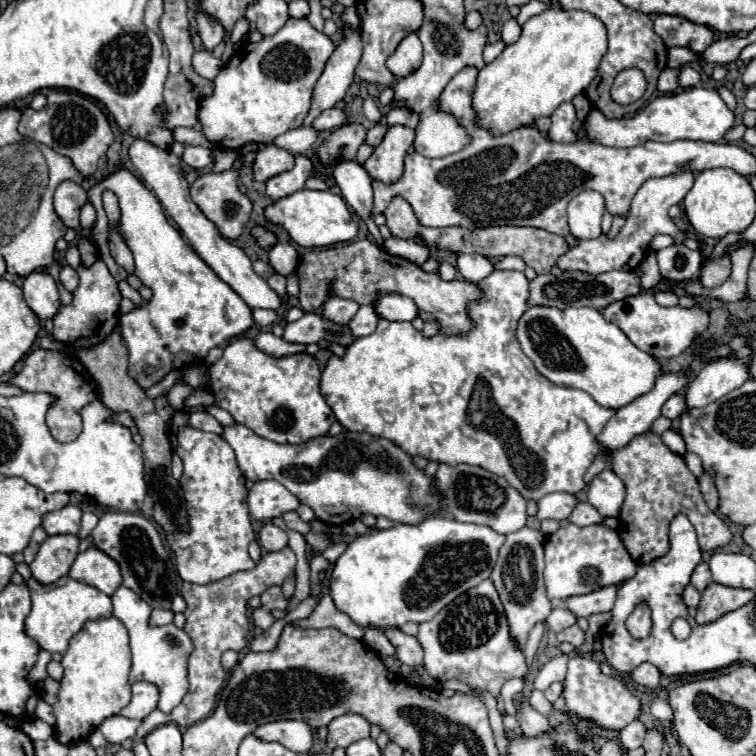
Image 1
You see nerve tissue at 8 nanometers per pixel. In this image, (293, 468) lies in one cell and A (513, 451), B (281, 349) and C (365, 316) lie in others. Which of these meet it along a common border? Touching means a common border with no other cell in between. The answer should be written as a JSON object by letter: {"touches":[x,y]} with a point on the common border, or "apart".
{"A":{"touches":[380,437]},"B":"apart","C":"apart"}

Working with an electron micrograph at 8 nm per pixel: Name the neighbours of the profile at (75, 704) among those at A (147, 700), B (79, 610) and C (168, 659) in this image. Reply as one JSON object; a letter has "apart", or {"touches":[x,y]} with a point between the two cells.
{"A":{"touches":[129,700]},"B":{"touches":[82,627]},"C":{"touches":[128,644]}}

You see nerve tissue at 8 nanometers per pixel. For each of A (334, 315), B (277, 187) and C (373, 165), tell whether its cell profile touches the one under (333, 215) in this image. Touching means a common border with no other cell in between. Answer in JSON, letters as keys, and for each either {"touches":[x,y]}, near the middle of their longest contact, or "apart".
{"A":"apart","B":{"touches":[288,195]},"C":"apart"}

